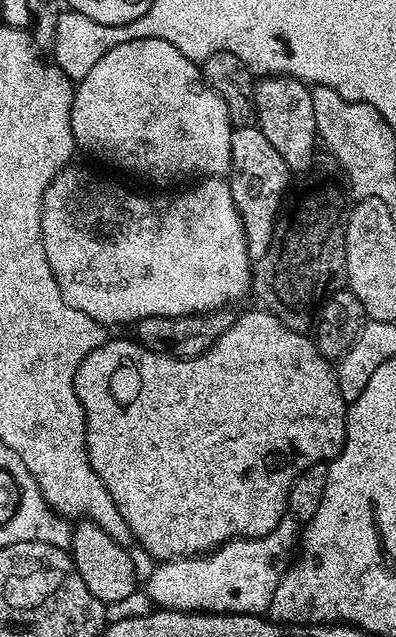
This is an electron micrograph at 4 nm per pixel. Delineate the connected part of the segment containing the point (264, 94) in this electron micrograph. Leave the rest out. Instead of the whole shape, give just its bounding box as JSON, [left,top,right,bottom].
[252,75,318,174]

